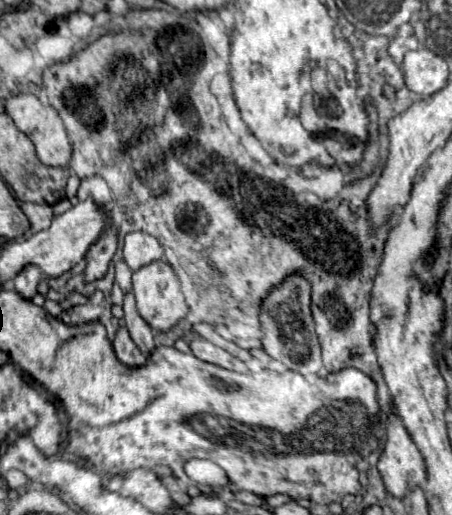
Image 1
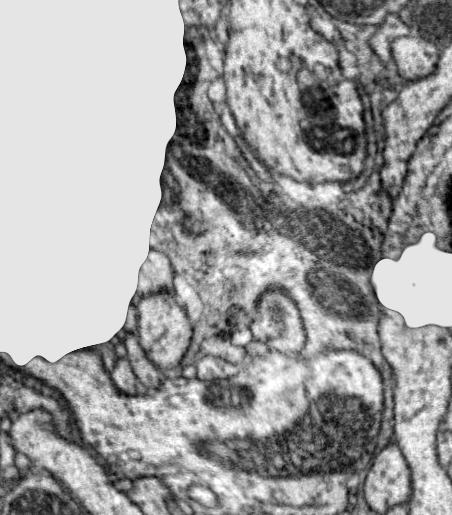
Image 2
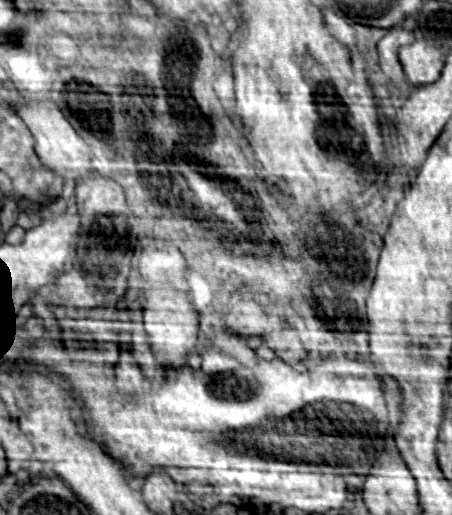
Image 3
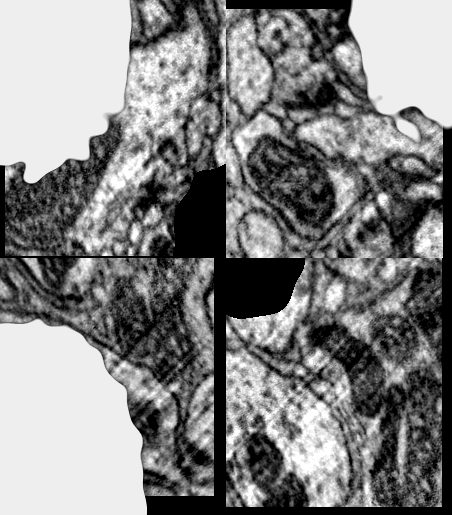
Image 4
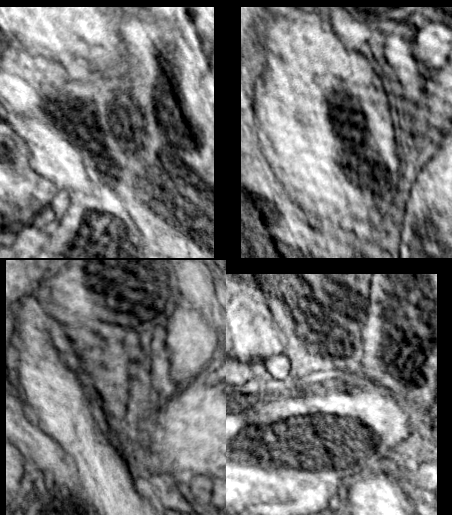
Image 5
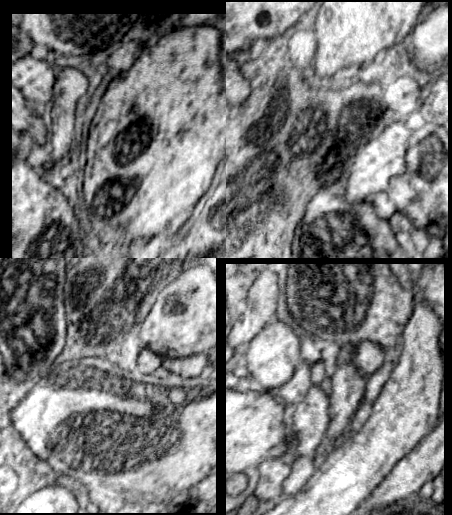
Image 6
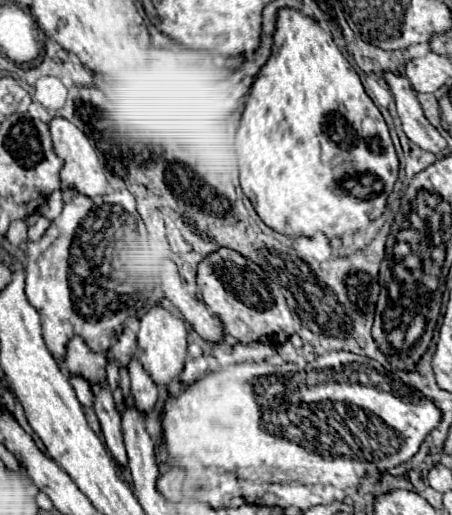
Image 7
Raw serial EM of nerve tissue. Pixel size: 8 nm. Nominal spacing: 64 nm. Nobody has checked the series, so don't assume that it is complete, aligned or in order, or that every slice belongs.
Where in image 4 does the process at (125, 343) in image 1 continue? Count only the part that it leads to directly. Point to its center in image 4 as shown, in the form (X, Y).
(158, 21)

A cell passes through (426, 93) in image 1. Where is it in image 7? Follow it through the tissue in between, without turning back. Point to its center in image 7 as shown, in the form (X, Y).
(427, 74)

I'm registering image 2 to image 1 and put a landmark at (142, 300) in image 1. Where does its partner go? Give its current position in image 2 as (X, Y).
(146, 328)

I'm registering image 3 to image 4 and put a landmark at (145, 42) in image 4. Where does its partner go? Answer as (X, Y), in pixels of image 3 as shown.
(155, 394)

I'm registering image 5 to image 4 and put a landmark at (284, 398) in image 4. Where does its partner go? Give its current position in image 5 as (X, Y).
(279, 80)

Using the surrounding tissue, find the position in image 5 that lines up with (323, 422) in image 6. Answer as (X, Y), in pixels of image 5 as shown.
(131, 427)

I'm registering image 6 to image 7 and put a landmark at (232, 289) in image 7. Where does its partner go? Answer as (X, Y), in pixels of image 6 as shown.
(197, 303)

